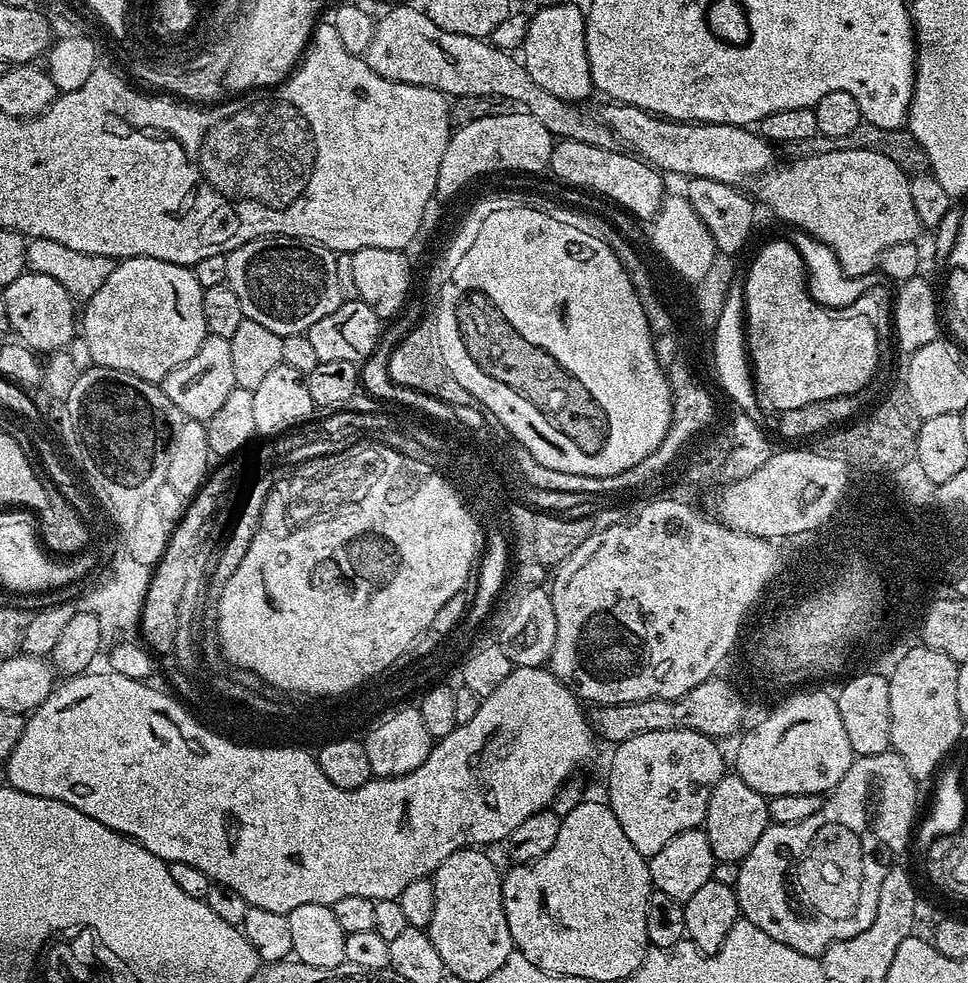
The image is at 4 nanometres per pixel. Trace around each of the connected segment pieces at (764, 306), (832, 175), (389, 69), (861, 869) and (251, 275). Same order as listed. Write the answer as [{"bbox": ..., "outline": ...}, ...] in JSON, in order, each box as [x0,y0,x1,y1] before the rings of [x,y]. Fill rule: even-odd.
[{"bbox":[744,239,879,413],"outline":[[[790,239],[772,240],[752,260],[744,277],[744,315],[748,359],[759,399],[773,413],[797,409],[823,399],[850,396],[863,391],[879,362],[877,325],[868,316],[847,316],[844,310],[817,304],[808,292],[808,274],[802,257]]]},{"bbox":[754,149,922,276],"outline":[[[844,149],[833,150],[828,154],[817,154],[814,157],[804,157],[801,160],[791,160],[784,162],[784,165],[773,166],[767,172],[763,172],[755,181],[754,187],[756,192],[760,195],[760,200],[764,204],[769,204],[772,207],[772,212],[780,220],[785,220],[788,226],[793,229],[800,229],[808,232],[818,242],[825,243],[826,246],[834,252],[840,263],[841,270],[848,276],[862,276],[867,272],[873,271],[880,263],[880,256],[886,250],[890,250],[890,246],[898,246],[899,244],[911,244],[917,238],[916,235],[922,232],[922,225],[919,216],[914,206],[914,199],[911,197],[911,179],[909,173],[900,169],[898,164],[893,159],[886,158],[885,155],[880,154],[876,150],[870,149]]]},{"bbox":[366,8,618,148],"outline":[[[392,8],[384,17],[375,21],[373,37],[366,53],[366,59],[370,70],[374,74],[382,74],[382,78],[390,78],[394,82],[403,84],[413,84],[414,86],[426,86],[444,93],[449,98],[464,95],[494,95],[495,97],[505,97],[515,102],[523,111],[528,112],[546,130],[550,130],[553,138],[562,140],[573,140],[574,142],[586,142],[586,146],[598,146],[599,148],[617,147],[618,141],[611,128],[607,128],[595,115],[583,112],[579,103],[554,98],[554,94],[549,94],[547,90],[542,90],[530,74],[526,74],[523,63],[513,53],[504,52],[501,48],[496,48],[487,39],[479,36],[467,36],[466,34],[450,34],[442,30],[428,17],[427,11],[416,8]]]},{"bbox":[735,750,918,958],"outline":[[[889,750],[874,756],[855,757],[850,769],[843,775],[842,781],[829,792],[820,808],[810,818],[806,818],[805,821],[798,822],[794,826],[770,824],[763,832],[762,837],[758,838],[758,842],[754,844],[750,854],[744,860],[739,861],[740,868],[735,889],[743,919],[754,923],[754,926],[758,926],[760,930],[769,934],[770,938],[785,943],[792,950],[817,958],[822,956],[825,949],[835,941],[844,941],[846,938],[852,938],[854,935],[866,930],[866,927],[874,922],[874,915],[877,914],[878,895],[882,888],[883,879],[886,878],[889,870],[895,867],[896,858],[903,854],[908,840],[910,844],[916,820],[916,816],[914,818],[916,812],[916,788],[918,788],[918,782],[910,774],[905,760],[896,752]]]},{"bbox":[227,236,342,336],"outline":[[[264,236],[227,253],[227,283],[238,294],[245,320],[253,320],[279,336],[307,333],[318,318],[334,314],[342,302],[335,269],[337,253],[293,236]]]}]

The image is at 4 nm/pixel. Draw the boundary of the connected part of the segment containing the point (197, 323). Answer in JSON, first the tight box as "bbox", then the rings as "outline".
{"bbox":[82,256,210,382],"outline":[[[130,256],[121,259],[106,278],[98,294],[94,294],[82,308],[82,336],[88,347],[88,356],[93,365],[114,370],[126,370],[143,380],[162,382],[174,366],[182,366],[186,358],[198,354],[198,346],[210,335],[206,318],[202,314],[204,289],[198,286],[198,278],[191,267],[162,262],[158,258]]]}

